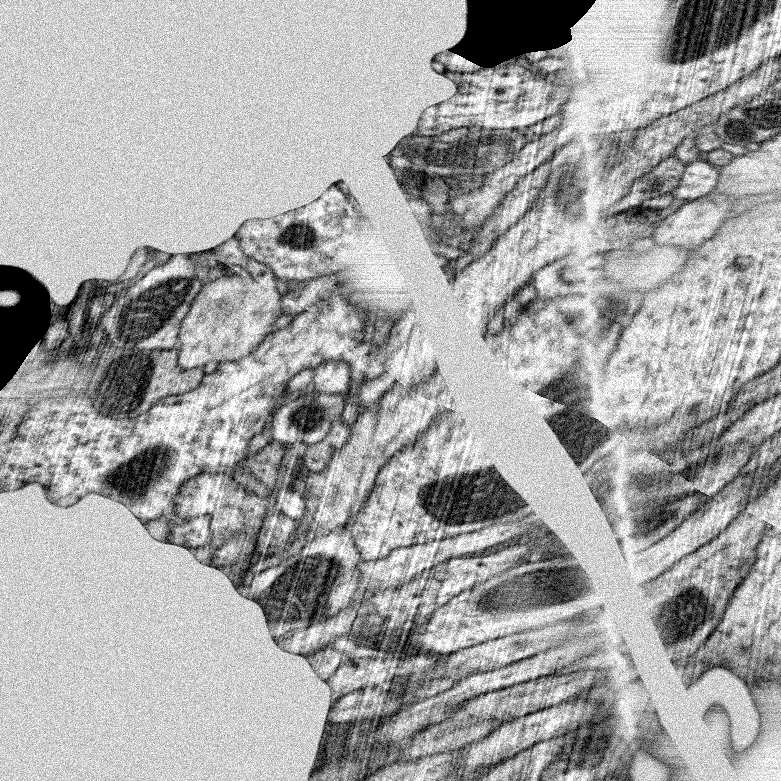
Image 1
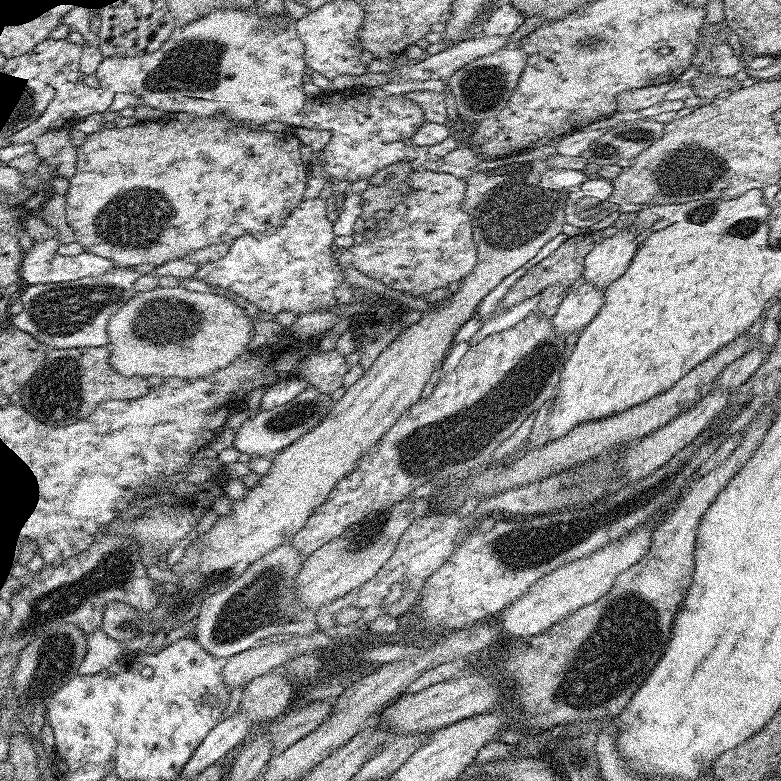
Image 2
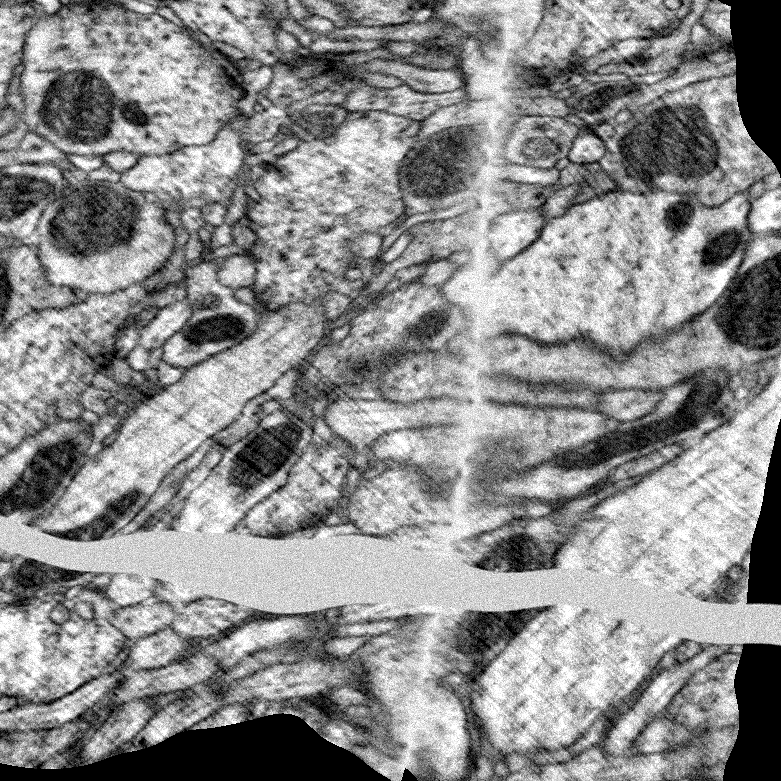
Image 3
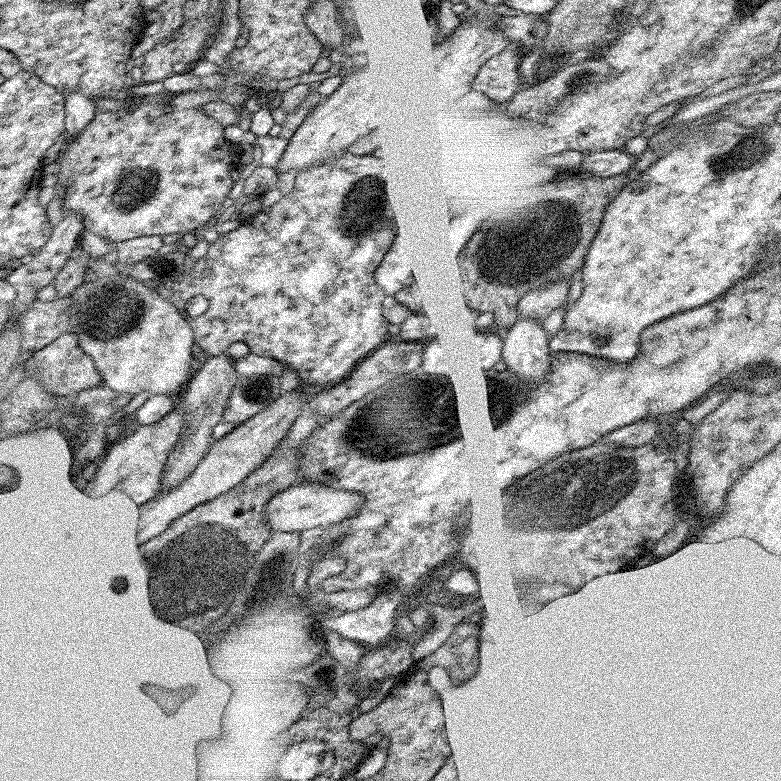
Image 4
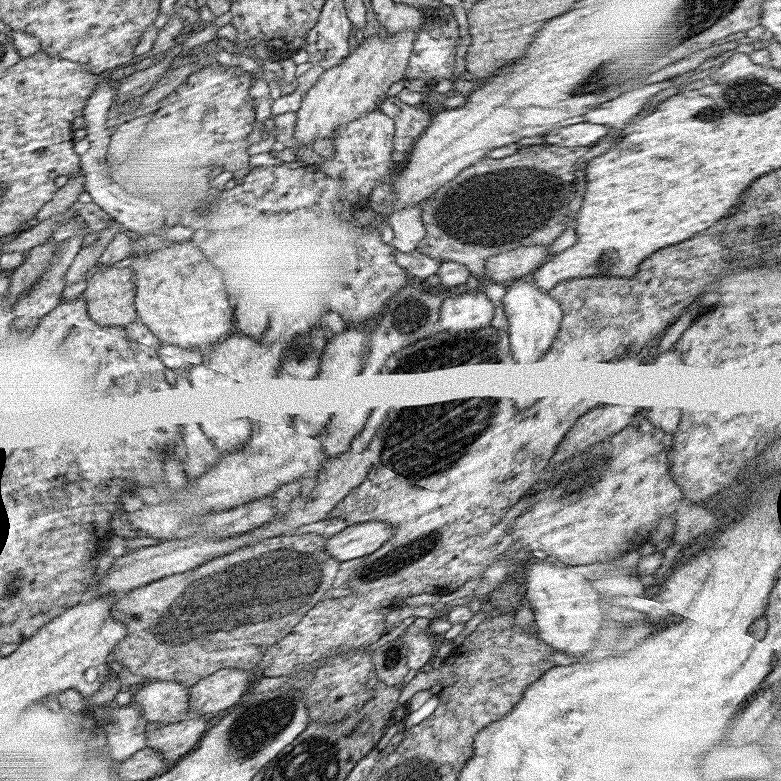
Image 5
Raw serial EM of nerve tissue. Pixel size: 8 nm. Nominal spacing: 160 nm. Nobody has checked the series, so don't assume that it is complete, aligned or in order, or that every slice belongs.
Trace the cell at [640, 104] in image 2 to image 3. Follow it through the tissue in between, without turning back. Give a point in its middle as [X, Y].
[621, 53]

